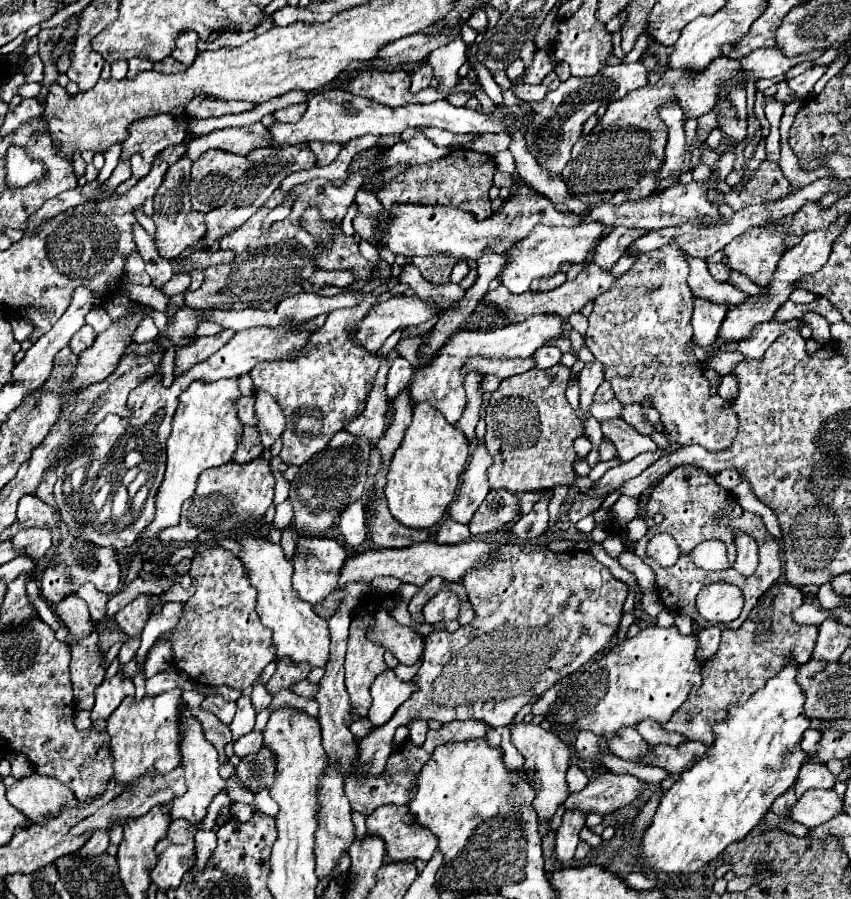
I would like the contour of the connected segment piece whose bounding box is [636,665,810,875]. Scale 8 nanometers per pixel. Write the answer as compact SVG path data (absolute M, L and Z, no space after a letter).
M786 665L778 675L770 677L766 681L766 685L762 689L758 689L744 705L736 705L736 707L730 707L730 717L722 723L718 723L714 727L714 733L716 733L716 741L712 743L708 755L704 759L700 759L698 763L692 765L692 769L684 771L680 775L680 781L676 781L662 797L662 803L654 815L654 821L652 825L644 831L642 835L642 841L640 841L640 847L638 847L638 857L636 857L636 865L642 869L642 871L660 871L660 873L674 873L674 875L688 875L688 873L696 873L698 869L702 869L704 865L708 865L712 859L716 859L730 843L734 841L742 841L758 823L760 819L770 811L770 805L776 801L778 795L782 795L786 789L790 789L796 781L796 775L800 771L800 765L806 761L806 753L802 749L798 749L798 741L802 739L802 733L808 729L810 721L804 717L804 711L802 711L802 705L804 705L804 693L800 689L800 685L796 683L796 667L798 665Z

